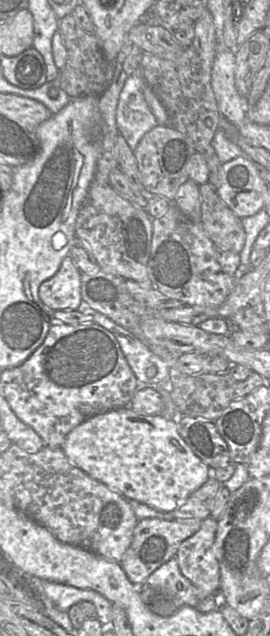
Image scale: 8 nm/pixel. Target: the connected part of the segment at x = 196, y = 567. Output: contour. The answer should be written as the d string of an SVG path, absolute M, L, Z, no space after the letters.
M203 520L199 530L180 544L174 557L181 573L197 588L199 599L215 595L220 587L214 550L217 520Z

